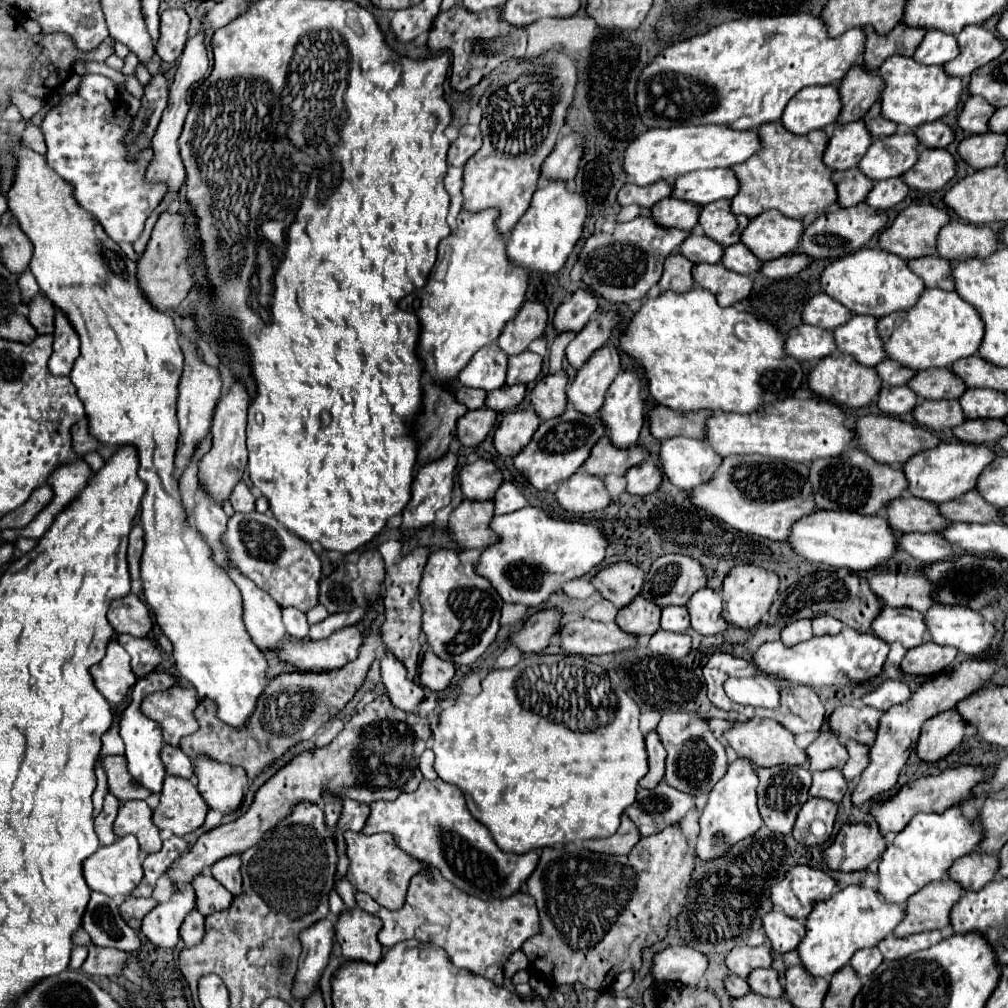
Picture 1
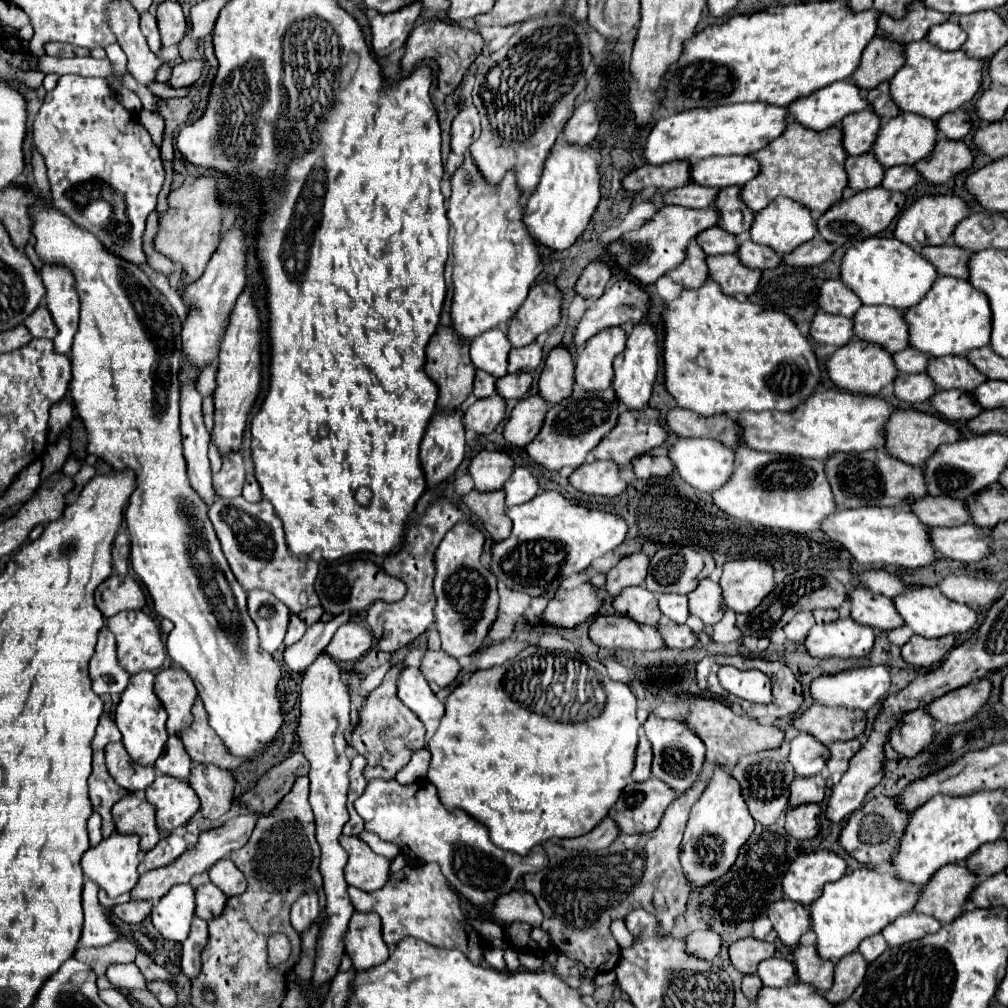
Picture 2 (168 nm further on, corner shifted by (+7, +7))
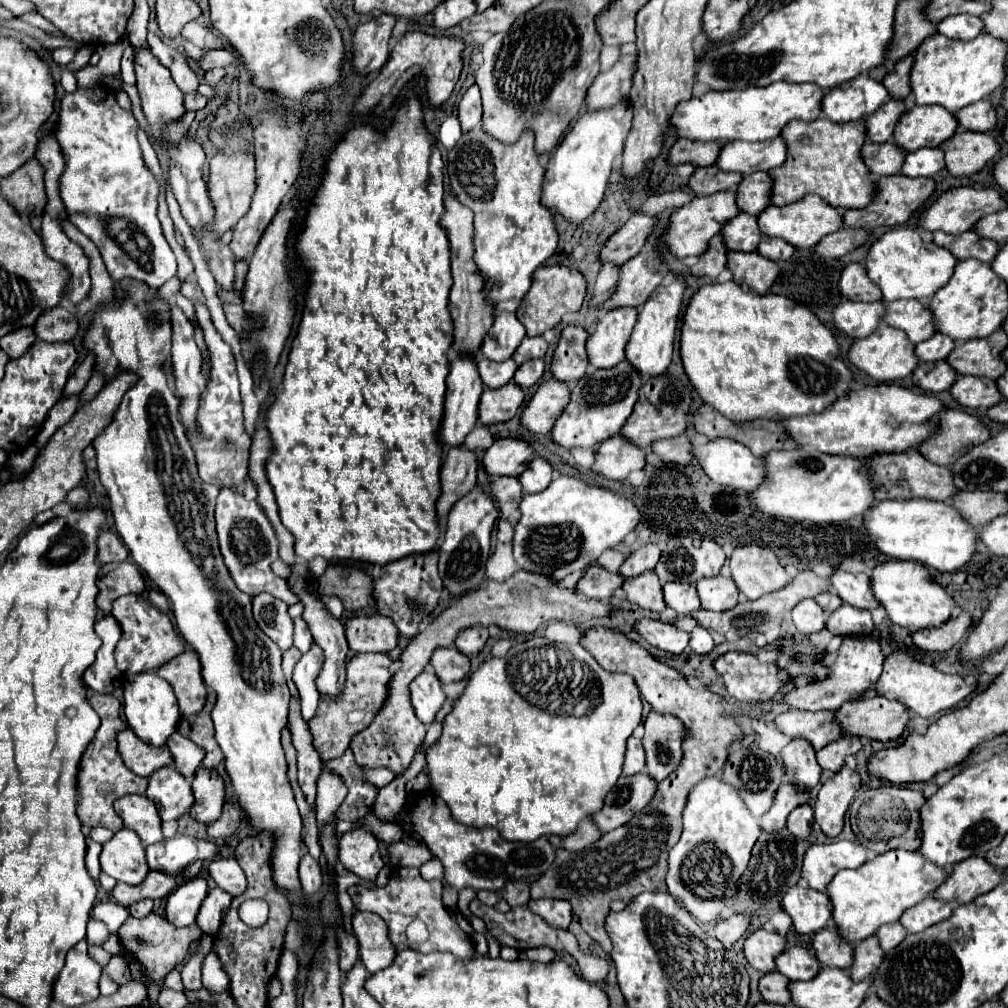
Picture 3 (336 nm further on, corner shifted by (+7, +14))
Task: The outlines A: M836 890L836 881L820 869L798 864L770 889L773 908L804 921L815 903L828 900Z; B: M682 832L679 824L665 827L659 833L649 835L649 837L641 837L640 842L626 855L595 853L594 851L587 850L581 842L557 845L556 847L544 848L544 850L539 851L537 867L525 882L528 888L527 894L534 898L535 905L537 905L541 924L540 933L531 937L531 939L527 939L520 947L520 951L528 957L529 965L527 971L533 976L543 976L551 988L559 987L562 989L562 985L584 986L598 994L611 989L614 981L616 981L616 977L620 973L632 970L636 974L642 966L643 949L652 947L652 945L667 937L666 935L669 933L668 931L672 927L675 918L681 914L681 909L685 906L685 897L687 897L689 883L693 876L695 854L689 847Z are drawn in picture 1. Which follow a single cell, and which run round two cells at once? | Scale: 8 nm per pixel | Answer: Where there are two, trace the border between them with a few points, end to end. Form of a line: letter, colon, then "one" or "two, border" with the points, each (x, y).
A: one
B: one

